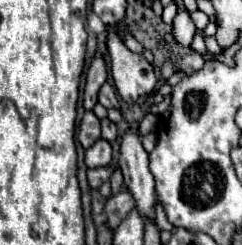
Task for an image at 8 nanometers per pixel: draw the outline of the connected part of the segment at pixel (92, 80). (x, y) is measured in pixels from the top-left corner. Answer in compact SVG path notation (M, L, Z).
M100 53L94 55L92 63L90 63L90 69L86 73L86 87L84 87L84 109L92 109L96 105L96 93L98 89L102 87L102 83L106 81L108 77L108 69L106 69L106 63L102 59Z

